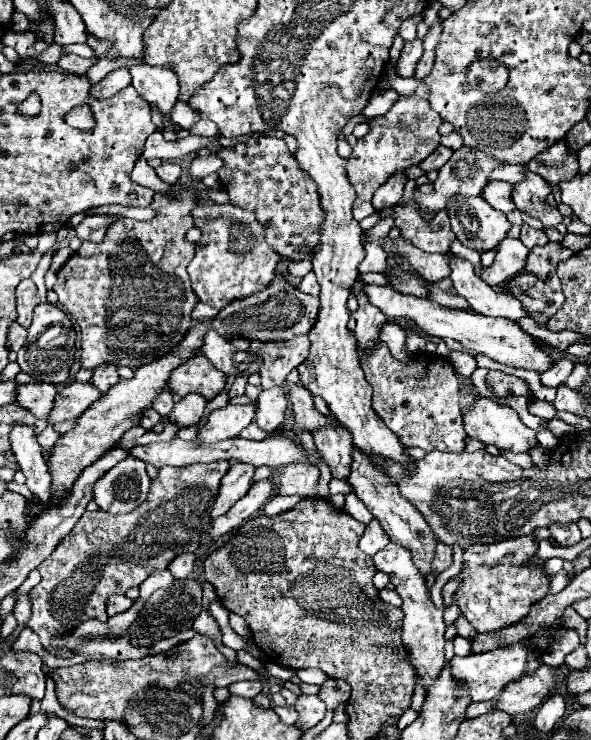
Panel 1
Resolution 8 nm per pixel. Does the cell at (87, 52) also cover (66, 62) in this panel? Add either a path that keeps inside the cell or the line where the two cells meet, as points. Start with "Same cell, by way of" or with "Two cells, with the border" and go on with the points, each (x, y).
Two cells, with the border (61, 56), (65, 56), (65, 54), (77, 54), (82, 58), (88, 59), (96, 57)

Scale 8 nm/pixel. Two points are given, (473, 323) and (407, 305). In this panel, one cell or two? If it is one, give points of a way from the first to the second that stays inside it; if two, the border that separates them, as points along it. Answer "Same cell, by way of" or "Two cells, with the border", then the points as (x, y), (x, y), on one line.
Same cell, by way of (439, 316)

